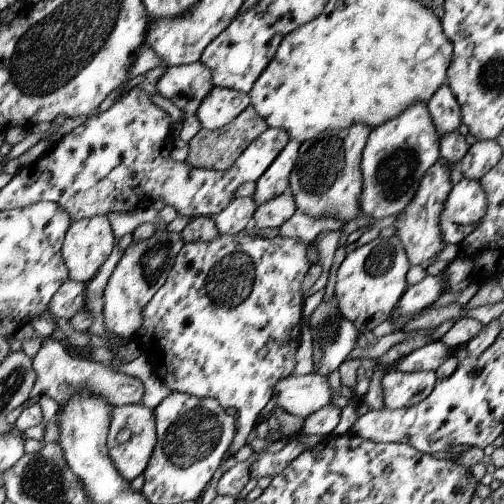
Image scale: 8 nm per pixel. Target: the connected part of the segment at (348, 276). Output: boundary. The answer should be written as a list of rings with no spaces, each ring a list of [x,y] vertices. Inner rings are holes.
[[[396,235],[377,237],[348,253],[337,270],[335,297],[338,312],[356,326],[360,334],[372,332],[389,319],[406,292],[406,274],[410,270],[406,250]]]

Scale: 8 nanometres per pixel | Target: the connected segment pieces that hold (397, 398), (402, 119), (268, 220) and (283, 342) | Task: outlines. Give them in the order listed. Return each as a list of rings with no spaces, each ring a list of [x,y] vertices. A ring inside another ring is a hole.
[[[389,368],[382,378],[383,404],[390,410],[416,406],[434,390],[435,372],[402,372]]]
[[[414,102],[390,122],[371,129],[362,158],[363,214],[376,220],[400,214],[416,196],[426,170],[440,157],[439,141],[424,102]]]
[[[288,188],[280,196],[257,206],[252,224],[256,225],[256,228],[260,228],[260,230],[280,228],[294,212],[297,212],[296,204],[294,204],[294,195],[291,189]]]
[[[244,231],[235,235],[220,234],[210,242],[200,242],[198,240],[198,242],[185,244],[183,249],[180,250],[175,265],[172,266],[170,276],[164,282],[164,286],[159,288],[155,296],[152,297],[150,304],[144,308],[143,328],[139,330],[135,337],[131,338],[132,341],[134,340],[140,345],[141,354],[148,358],[152,372],[170,390],[195,395],[198,398],[217,398],[224,407],[236,408],[239,416],[239,434],[235,438],[235,445],[230,450],[232,456],[252,438],[256,420],[258,420],[262,408],[270,402],[272,392],[275,392],[274,386],[277,386],[284,376],[290,376],[294,372],[294,366],[296,366],[294,356],[296,356],[298,344],[300,344],[300,330],[302,330],[302,324],[300,324],[302,322],[302,294],[300,294],[300,288],[302,288],[302,280],[304,280],[306,272],[311,267],[308,256],[306,256],[306,245],[298,237],[284,238],[278,235],[272,238],[272,242],[270,242],[268,238],[261,238],[256,234],[246,234]]]

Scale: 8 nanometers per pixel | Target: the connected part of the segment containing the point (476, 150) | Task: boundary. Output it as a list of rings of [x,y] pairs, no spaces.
[[[496,140],[476,141],[460,162],[464,177],[480,180],[502,158],[503,148]]]

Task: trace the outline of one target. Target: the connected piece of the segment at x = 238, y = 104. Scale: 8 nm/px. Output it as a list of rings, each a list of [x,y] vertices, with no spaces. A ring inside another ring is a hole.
[[[214,87],[206,100],[200,102],[196,116],[201,126],[208,130],[222,130],[249,105],[248,94],[224,87]]]

